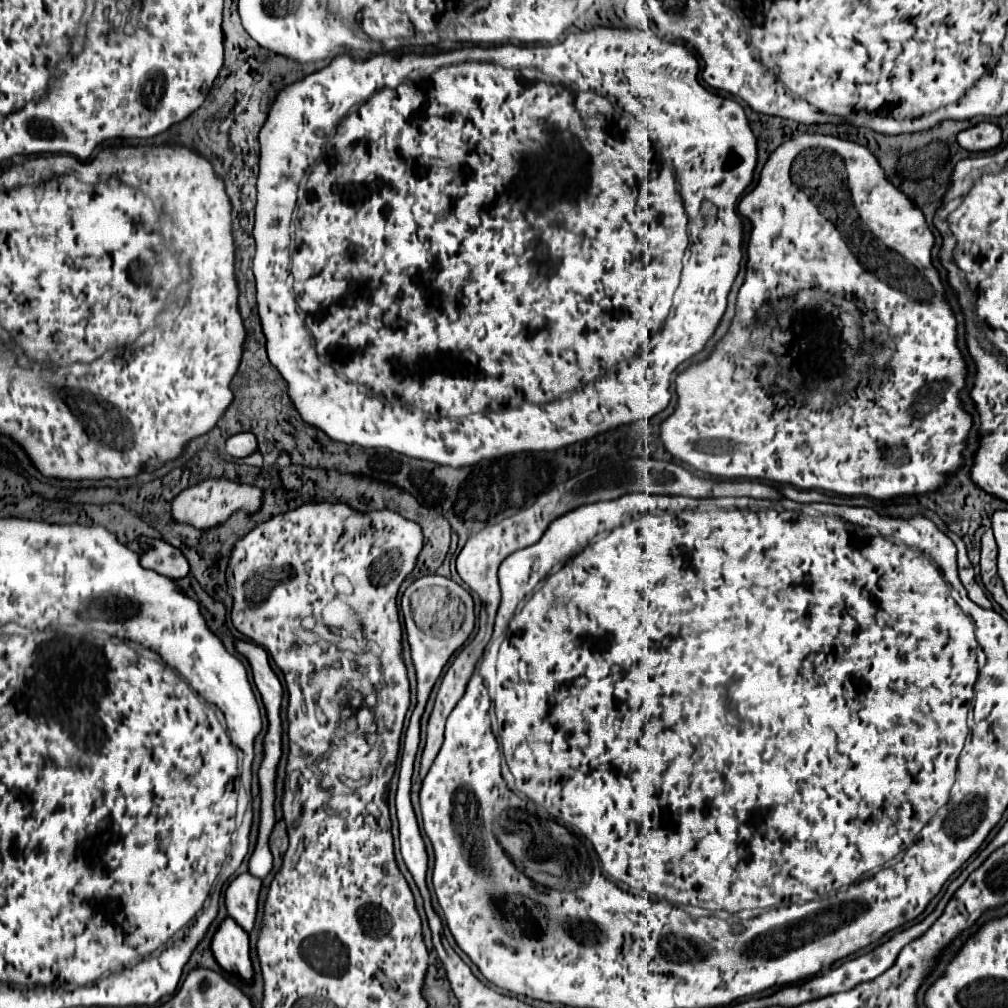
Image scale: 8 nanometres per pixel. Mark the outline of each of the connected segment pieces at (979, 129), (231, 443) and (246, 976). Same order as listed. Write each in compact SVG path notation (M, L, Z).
M979 123L957 135L957 141L967 151L993 151L1001 145L1001 129L993 123Z
M249 431L237 433L237 435L227 439L225 451L235 459L243 459L243 457L251 455L253 451L257 451L257 437L253 433L249 433Z
M227 917L215 931L211 951L225 971L239 975L243 981L251 981L253 967L249 957L249 935L231 917Z

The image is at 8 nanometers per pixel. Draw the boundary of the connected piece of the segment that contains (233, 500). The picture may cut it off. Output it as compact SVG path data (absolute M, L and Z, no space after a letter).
M205 479L195 485L189 485L177 497L173 497L171 517L177 523L207 531L207 529L213 529L215 525L227 523L233 513L243 511L245 515L255 515L261 509L261 503L263 503L263 491L255 485L235 483L231 479Z

